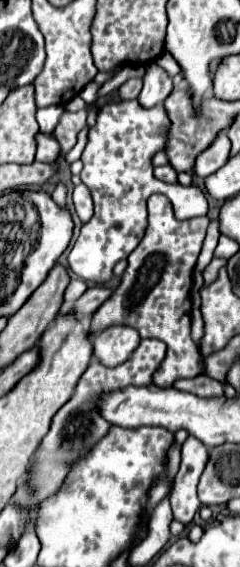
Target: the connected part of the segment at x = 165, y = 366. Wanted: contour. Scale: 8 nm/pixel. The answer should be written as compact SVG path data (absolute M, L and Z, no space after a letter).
M151 195L147 201L147 211L149 211L149 219L147 219L149 225L147 225L145 237L141 239L137 249L129 255L129 265L121 277L119 287L113 291L111 299L107 299L91 317L91 325L89 325L87 333L91 337L95 337L97 333L101 333L103 329L107 329L111 325L129 325L129 327L137 329L143 339L163 341L167 345L167 353L165 353L165 359L161 361L159 369L153 373L153 383L159 387L171 387L177 379L195 377L203 371L203 367L199 365L197 345L191 341L191 335L189 335L189 331L191 331L191 317L189 315L191 315L193 269L195 269L197 257L201 253L201 247L203 247L209 219L195 217L189 221L177 221L173 215L173 207L165 195Z

